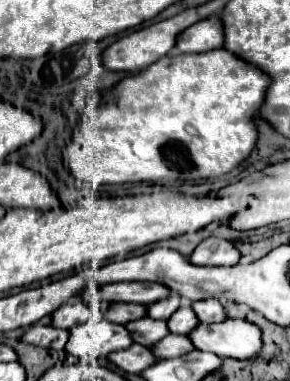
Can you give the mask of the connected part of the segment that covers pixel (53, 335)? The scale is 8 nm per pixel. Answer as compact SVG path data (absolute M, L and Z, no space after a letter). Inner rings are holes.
M36 324L22 336L24 342L30 342L30 344L36 344L42 348L56 348L56 350L65 348L68 338L68 330L62 330L62 328L56 328L50 324Z

